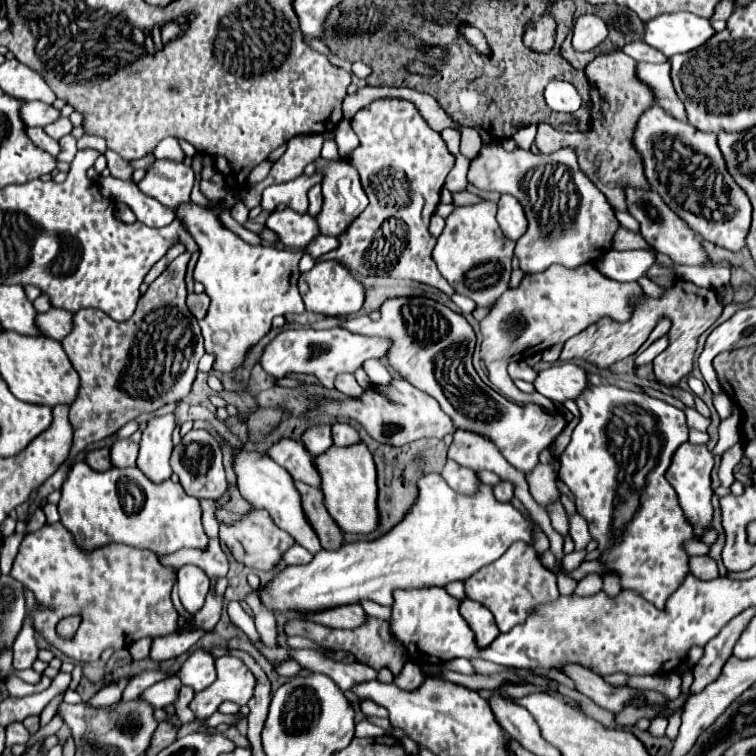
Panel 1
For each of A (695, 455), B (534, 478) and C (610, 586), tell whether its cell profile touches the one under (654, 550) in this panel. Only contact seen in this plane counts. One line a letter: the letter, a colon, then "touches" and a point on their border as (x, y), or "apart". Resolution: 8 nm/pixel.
A: touches (676, 491)
B: touches (559, 466)
C: touches (616, 576)

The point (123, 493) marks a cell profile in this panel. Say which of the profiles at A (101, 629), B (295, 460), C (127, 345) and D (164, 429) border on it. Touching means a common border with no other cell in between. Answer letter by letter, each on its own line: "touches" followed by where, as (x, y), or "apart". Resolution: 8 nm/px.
A: touches (105, 544)
B: apart
C: touches (66, 476)
D: touches (149, 478)

